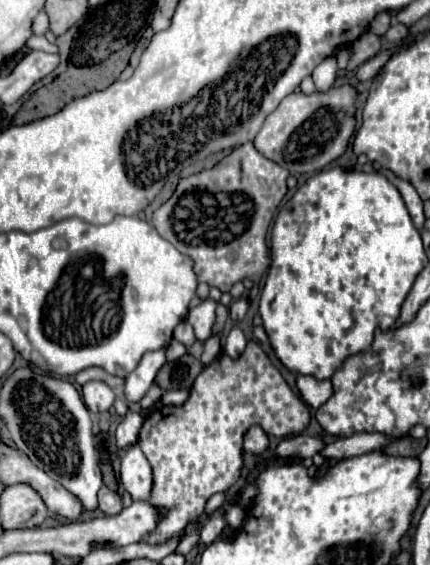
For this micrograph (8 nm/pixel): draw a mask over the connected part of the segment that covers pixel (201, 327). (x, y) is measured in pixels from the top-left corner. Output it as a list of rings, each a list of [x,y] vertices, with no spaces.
[[[212,299],[202,301],[200,305],[192,307],[188,313],[188,323],[194,327],[198,341],[206,341],[210,337],[214,321],[216,321],[216,301]]]

